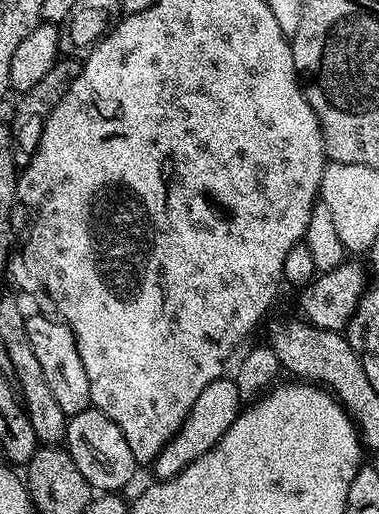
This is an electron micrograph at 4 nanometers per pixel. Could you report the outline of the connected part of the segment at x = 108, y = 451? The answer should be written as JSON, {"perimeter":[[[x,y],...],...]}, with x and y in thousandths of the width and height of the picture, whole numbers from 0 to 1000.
{"perimeter":[[[245,790],[177,815],[169,870],[190,899],[201,899],[211,922],[232,930],[240,951],[259,961],[319,959],[319,949],[340,946],[354,916],[367,916],[369,911],[359,891],[348,891],[348,875],[327,844],[317,844],[317,829],[306,829],[306,821],[285,813],[285,805]]]}

